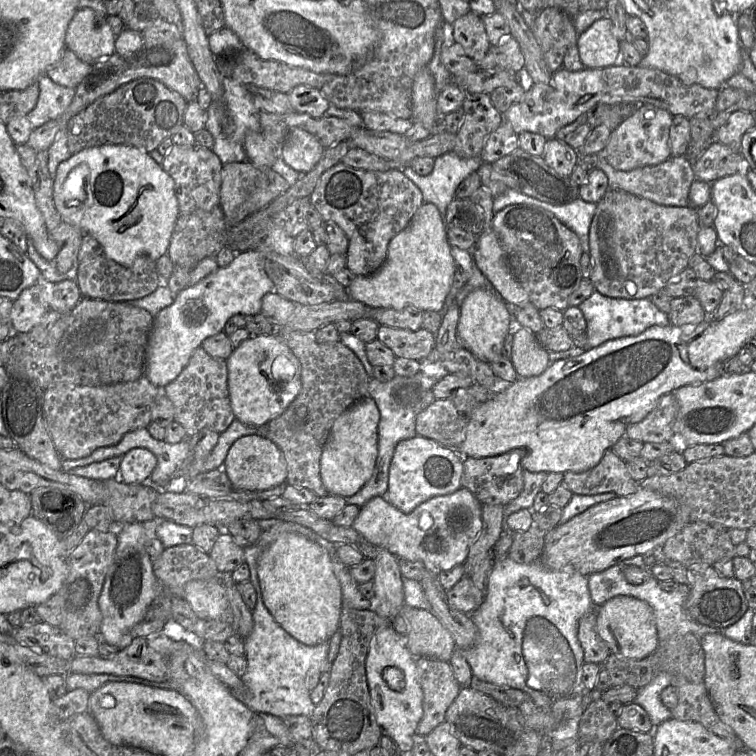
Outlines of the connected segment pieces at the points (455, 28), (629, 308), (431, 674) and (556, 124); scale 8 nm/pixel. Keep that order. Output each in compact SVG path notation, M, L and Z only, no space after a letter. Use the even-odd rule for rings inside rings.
M472 11L452 23L452 37L475 62L479 62L491 50L483 20Z
M594 290L589 298L577 306L583 313L586 322L586 334L588 342L586 347L578 348L573 346L567 351L552 352L549 351L550 363L556 360L570 358L582 354L585 350L599 346L606 341L626 337L636 336L651 326L668 326L670 320L668 314L659 310L650 298L642 299L622 299L611 298L602 295L597 290Z
M419 657L418 668L423 690L423 717L416 733L426 737L446 721L446 713L457 698L462 686L449 662Z
M619 63L606 68L584 68L569 71L561 68L552 74L548 83L527 84L522 99L505 112L504 120L516 134L532 132L546 139L555 138L557 131L574 122L582 113L597 104L649 103L665 109L672 115L708 117L712 115L718 89L705 88L699 84L685 84L680 78L655 68L631 67Z

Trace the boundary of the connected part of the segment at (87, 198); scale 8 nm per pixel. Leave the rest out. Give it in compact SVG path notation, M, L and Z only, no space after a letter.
M102 145L85 149L72 154L70 158L58 165L53 182L54 202L62 221L79 228L84 234L89 234L96 238L103 247L105 257L114 260L120 265L129 267L139 256L148 256L152 260L157 261L167 253L176 221L180 215L179 203L175 194L175 182L146 151L126 145Z

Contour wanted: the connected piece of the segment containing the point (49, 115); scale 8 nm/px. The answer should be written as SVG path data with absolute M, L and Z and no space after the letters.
M46 73L40 76L38 82L37 103L26 115L34 129L62 115L73 100L76 91L74 88L55 83Z

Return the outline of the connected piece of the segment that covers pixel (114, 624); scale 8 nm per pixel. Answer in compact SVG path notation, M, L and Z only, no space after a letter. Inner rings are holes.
M163 518L127 523L121 533L116 535L117 546L114 558L106 573L98 599L102 615L98 636L120 650L131 643L131 629L144 620L147 609L160 592L160 584L153 572L152 559L146 550L146 541L156 538L156 528L161 520Z

